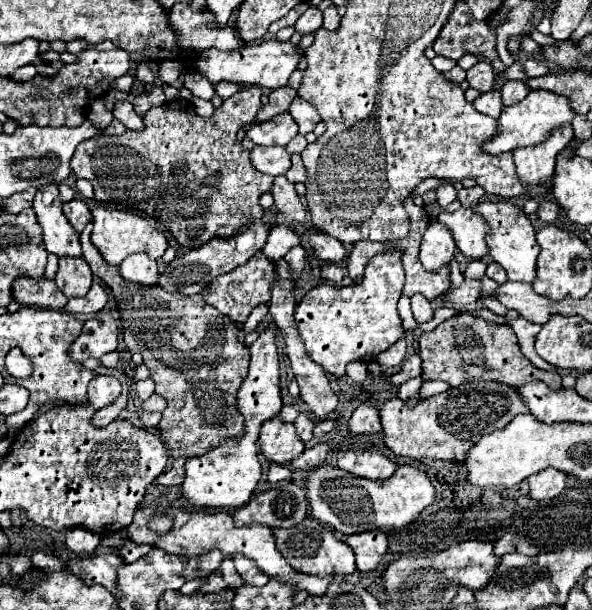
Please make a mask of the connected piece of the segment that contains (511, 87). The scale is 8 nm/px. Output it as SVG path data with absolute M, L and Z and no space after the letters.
M507 81L503 87L501 87L501 99L503 99L503 105L515 105L517 101L525 99L525 95L529 93L527 85L523 81Z

